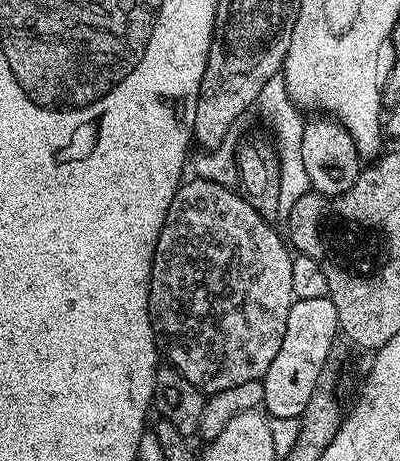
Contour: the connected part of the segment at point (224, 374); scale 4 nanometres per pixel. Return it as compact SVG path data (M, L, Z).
M190 178L191 181L182 182L175 197L171 201L171 209L165 214L165 224L159 233L159 241L155 245L151 277L149 278L149 320L153 322L155 338L163 348L163 355L167 358L168 366L173 367L191 385L195 385L206 396L219 393L223 389L232 389L235 385L244 385L247 381L264 379L267 369L271 369L271 361L275 361L275 353L279 353L279 345L283 345L283 333L287 333L287 313L291 313L293 304L293 290L291 289L291 265L293 255L285 255L287 243L284 238L277 236L274 224L255 209L251 209L240 190L215 185L215 181Z

